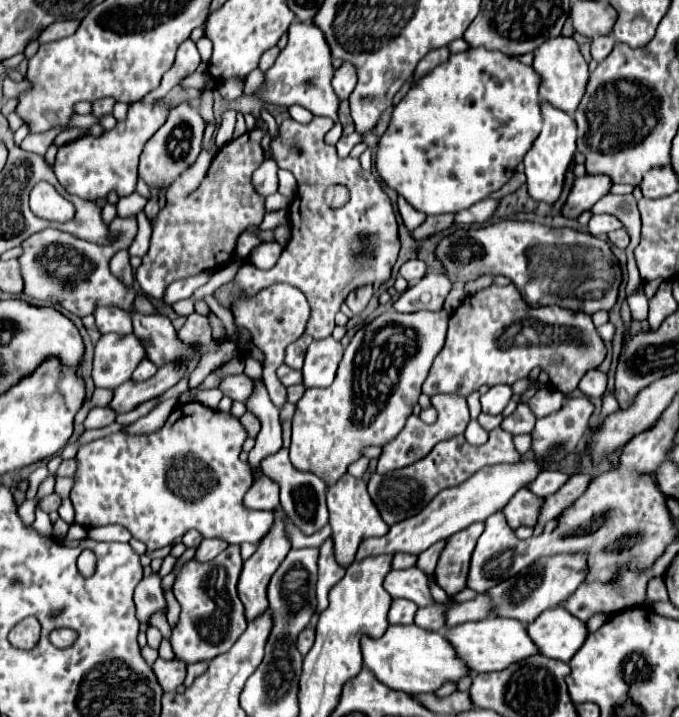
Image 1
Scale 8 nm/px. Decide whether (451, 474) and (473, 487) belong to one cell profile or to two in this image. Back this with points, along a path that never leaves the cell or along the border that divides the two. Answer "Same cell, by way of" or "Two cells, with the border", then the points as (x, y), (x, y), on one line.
Two cells, with the border (391, 526), (416, 515), (441, 491), (449, 487), (461, 485), (470, 476), (478, 473), (486, 466), (514, 464), (514, 462), (522, 460), (523, 457)

